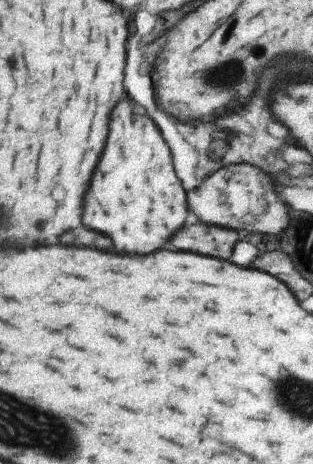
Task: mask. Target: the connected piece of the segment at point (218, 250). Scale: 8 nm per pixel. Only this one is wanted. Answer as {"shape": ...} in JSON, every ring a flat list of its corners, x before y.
{"shape":[[200,221,180,228,170,238,174,250,208,254,222,260,230,258,236,240,238,240,238,231,216,225,205,225]]}

